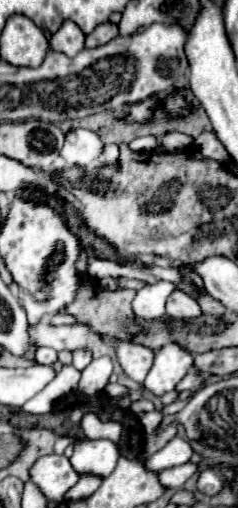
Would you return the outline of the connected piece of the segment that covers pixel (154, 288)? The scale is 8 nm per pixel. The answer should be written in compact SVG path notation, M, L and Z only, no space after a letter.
M157 282L157 284L149 284L143 290L139 290L135 300L133 300L135 314L141 316L143 320L163 318L165 316L165 298L177 288L192 297L197 295L195 287L185 283L174 284L171 282L169 284L169 282Z

